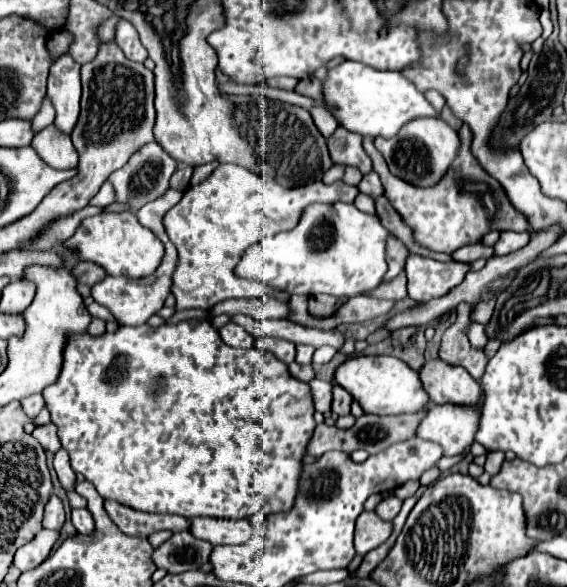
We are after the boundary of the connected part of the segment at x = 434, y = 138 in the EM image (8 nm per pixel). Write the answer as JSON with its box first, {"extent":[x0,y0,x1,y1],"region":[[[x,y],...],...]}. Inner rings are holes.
{"extent":[374,117,460,187],"region":[[[422,117],[404,125],[392,139],[376,137],[374,145],[384,155],[392,175],[414,187],[434,187],[438,181],[442,181],[442,175],[446,175],[446,171],[454,163],[460,147],[460,137],[446,121]]]}

